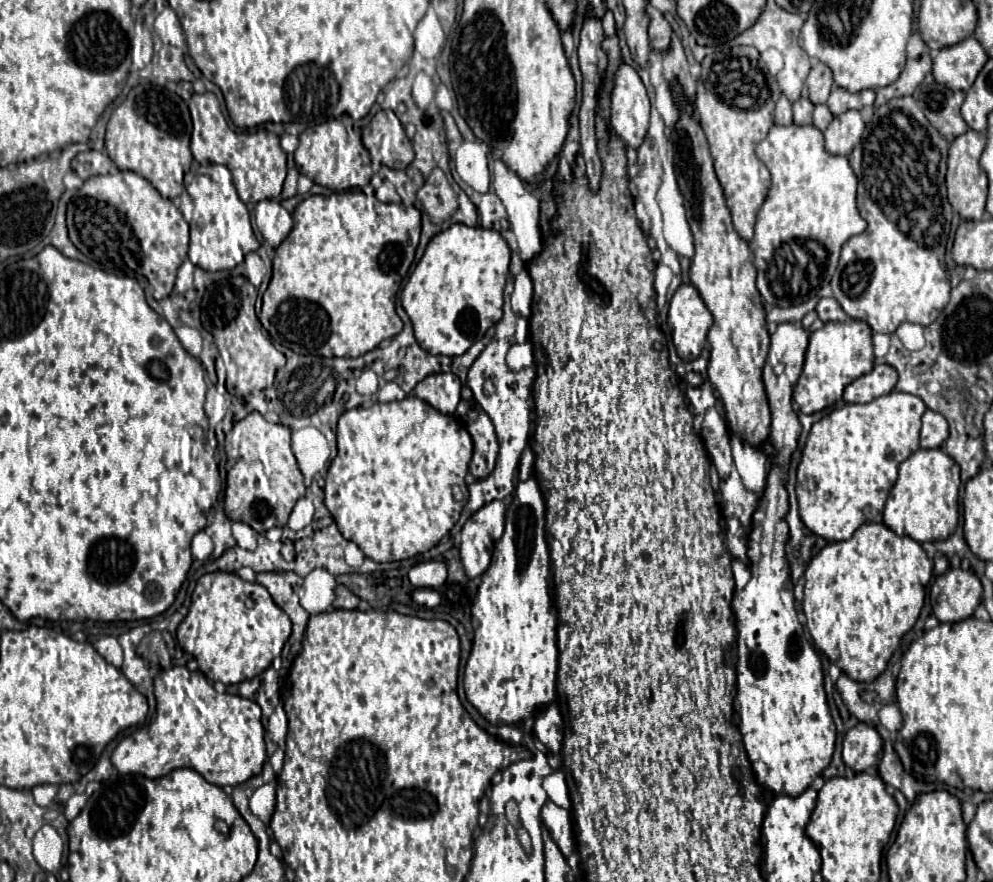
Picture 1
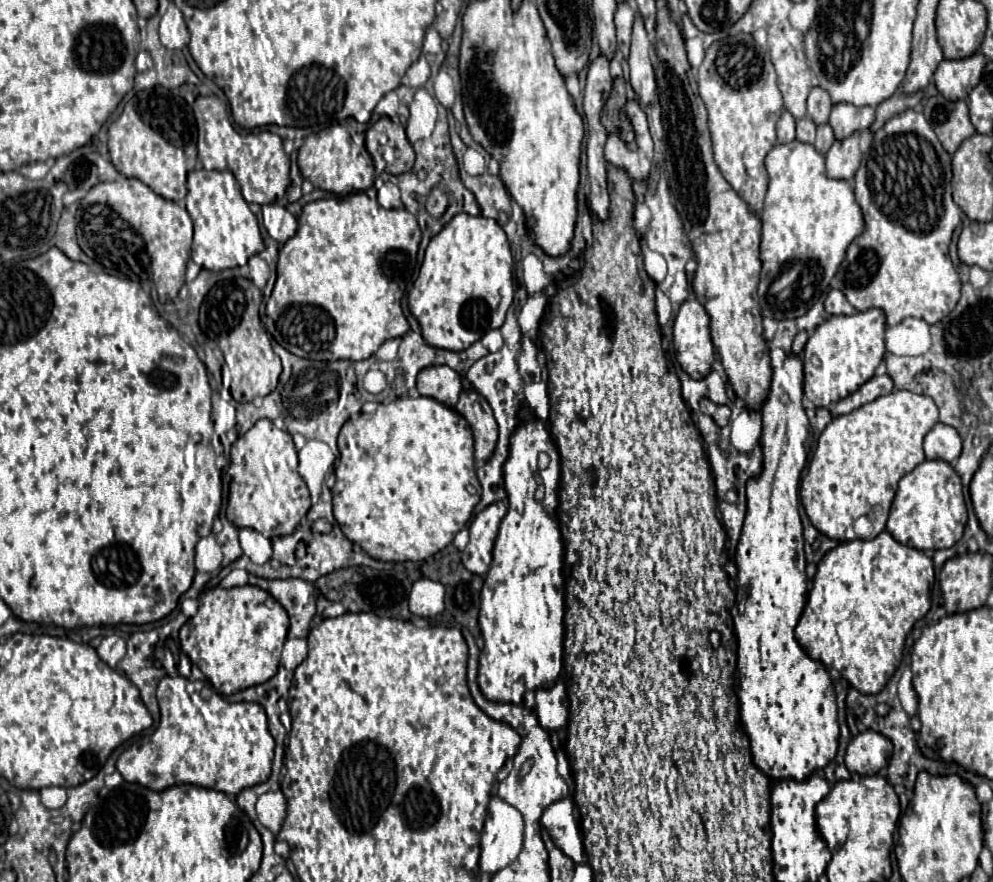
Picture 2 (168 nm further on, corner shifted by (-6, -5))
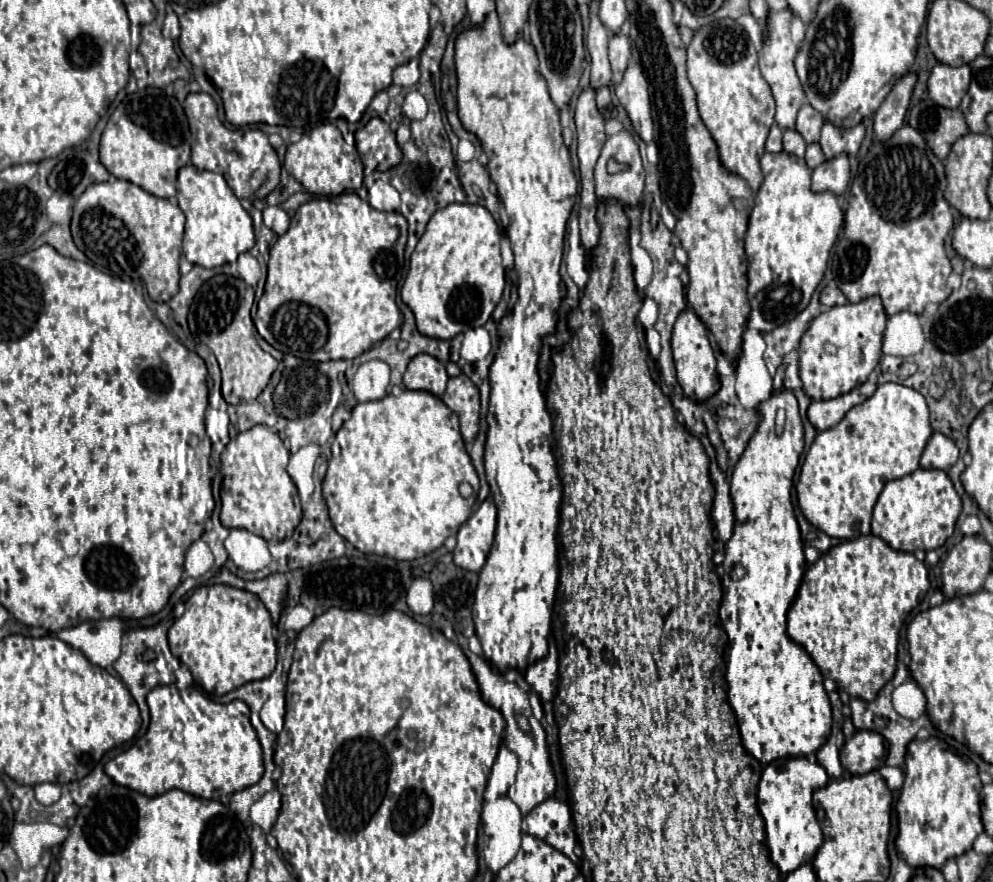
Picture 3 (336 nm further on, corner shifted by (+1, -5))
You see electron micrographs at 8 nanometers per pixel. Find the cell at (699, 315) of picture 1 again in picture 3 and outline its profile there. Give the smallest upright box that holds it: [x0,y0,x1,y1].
[672,310,718,402]

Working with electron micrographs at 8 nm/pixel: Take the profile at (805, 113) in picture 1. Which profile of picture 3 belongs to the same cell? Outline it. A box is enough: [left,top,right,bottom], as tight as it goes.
[784,130,806,156]

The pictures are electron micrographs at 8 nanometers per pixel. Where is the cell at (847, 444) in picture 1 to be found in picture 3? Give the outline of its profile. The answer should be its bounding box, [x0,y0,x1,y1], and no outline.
[796,384,932,540]

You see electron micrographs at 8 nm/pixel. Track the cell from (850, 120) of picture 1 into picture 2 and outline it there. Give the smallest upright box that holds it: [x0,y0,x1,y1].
[825,134,861,180]

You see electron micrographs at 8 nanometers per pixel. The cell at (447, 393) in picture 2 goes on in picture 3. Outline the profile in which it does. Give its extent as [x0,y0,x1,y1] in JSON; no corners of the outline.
[404,354,448,396]

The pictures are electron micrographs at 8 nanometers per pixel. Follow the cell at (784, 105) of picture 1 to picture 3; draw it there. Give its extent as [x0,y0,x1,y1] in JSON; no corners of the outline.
[766,124,782,152]

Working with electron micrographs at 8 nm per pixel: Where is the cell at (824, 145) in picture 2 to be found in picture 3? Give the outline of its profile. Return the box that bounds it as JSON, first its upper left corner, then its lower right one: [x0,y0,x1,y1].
[806,142,826,168]

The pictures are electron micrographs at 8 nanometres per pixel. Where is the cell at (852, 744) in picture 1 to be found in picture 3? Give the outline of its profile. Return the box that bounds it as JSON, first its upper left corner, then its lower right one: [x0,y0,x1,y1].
[840,730,884,774]

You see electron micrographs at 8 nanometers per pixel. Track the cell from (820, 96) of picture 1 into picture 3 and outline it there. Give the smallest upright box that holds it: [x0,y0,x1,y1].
[796,104,824,142]

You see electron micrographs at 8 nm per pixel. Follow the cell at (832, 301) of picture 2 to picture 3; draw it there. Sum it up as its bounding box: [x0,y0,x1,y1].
[820,286,846,308]

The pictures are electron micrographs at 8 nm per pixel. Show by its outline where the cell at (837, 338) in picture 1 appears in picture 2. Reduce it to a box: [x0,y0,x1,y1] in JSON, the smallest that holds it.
[803,308,885,408]

